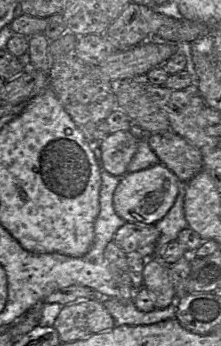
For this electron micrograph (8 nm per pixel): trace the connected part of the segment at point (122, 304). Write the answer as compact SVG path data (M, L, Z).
M107 299L102 301L104 307L112 316L115 326L120 325L151 325L175 317L173 312L176 310L177 299L168 307L163 309L154 309L151 312L142 312L138 310L133 301L124 301L121 299Z

